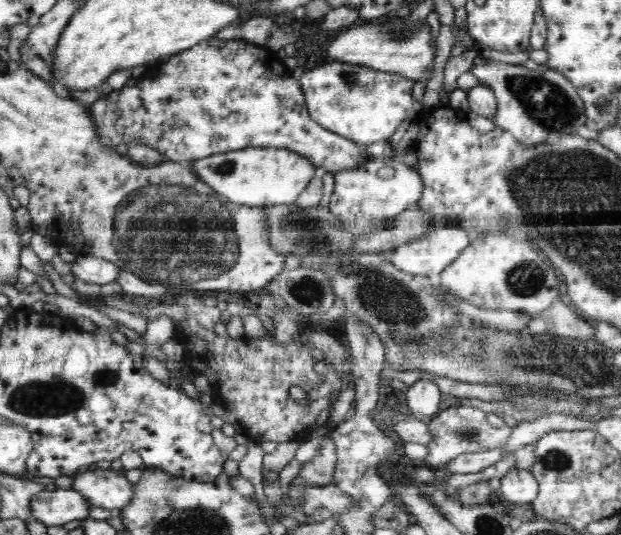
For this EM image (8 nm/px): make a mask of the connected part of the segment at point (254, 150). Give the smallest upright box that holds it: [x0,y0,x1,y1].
[192,147,319,207]

